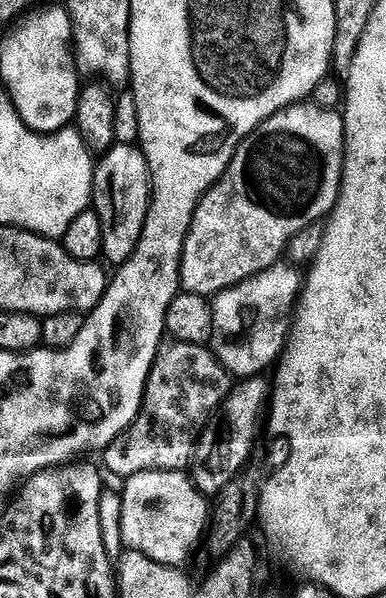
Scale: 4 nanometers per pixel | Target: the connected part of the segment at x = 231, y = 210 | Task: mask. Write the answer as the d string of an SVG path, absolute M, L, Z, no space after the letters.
M294 108L284 118L281 133L267 138L242 165L232 166L227 177L229 189L214 187L198 203L181 256L184 292L213 299L237 285L244 285L278 264L298 235L324 222L337 206L345 172L345 119L332 109L305 108Z

